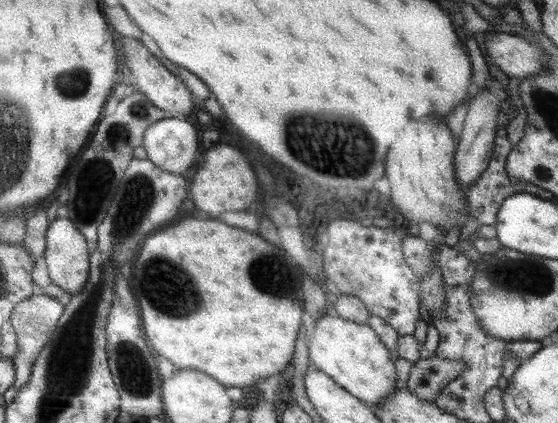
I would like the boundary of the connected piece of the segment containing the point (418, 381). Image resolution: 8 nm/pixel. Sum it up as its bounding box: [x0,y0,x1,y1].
[406,359,466,401]

